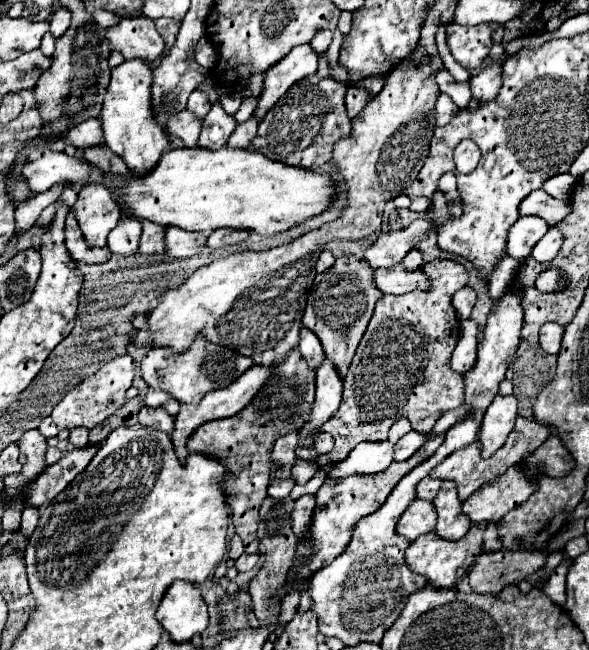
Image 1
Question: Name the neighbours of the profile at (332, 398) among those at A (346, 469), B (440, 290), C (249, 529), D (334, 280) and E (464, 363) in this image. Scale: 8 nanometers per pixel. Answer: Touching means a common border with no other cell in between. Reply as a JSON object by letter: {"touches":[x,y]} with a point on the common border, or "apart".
{"A":"apart","B":{"touches":[336,409]},"C":{"touches":[312,401]},"D":{"touches":[334,366]},"E":"apart"}

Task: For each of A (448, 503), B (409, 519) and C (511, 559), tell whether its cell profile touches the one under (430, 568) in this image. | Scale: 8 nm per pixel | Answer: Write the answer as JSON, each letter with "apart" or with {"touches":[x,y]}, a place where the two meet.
{"A":{"touches":[451,540]},"B":{"touches":[422,535]},"C":{"touches":[474,561]}}

